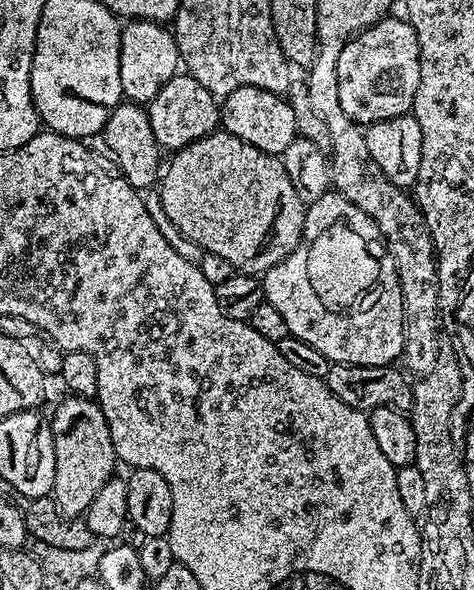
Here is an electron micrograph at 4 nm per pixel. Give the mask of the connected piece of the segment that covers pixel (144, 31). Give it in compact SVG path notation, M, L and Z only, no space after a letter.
M128 20L120 32L120 79L122 92L129 102L147 104L162 92L162 84L181 69L175 33L159 22Z

